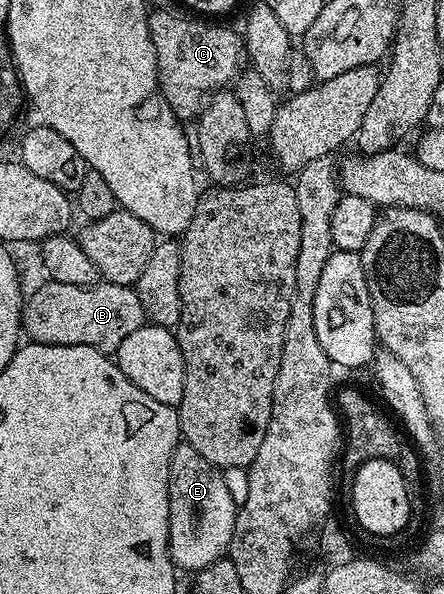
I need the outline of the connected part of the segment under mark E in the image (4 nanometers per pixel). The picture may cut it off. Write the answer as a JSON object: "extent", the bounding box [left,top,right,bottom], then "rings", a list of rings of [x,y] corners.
{"extent":[168,443,237,571],"rings":[[[186,443],[177,445],[172,462],[170,463],[170,535],[168,536],[168,550],[172,556],[172,563],[177,570],[197,569],[203,571],[211,565],[217,564],[227,554],[228,545],[232,542],[232,532],[236,522],[237,498],[232,498],[228,485],[224,482],[225,474],[216,466],[211,465],[194,447]]]}

